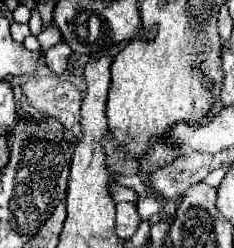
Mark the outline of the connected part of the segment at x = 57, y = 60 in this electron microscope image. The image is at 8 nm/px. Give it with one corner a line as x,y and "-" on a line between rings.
60,41
58,45
54,45
52,49
48,49
44,53
44,59
46,59
46,65
52,73
56,75
62,75
66,71
66,65
68,65
68,57
72,55
72,49
66,41

